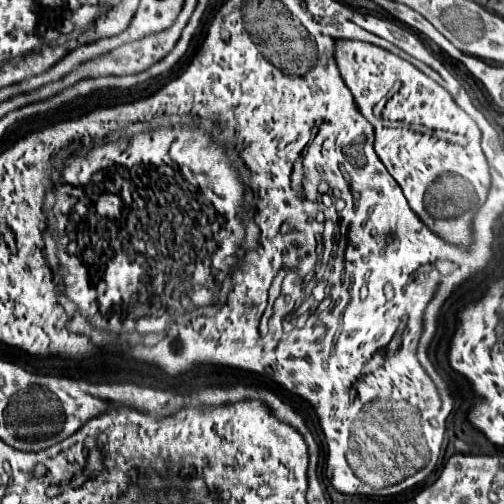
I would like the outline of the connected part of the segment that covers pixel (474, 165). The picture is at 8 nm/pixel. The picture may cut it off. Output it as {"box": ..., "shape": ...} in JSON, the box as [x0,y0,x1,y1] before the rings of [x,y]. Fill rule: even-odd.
{"box":[334,40,490,244],"shape":[[[336,40],[334,60],[358,110],[374,126],[374,150],[380,162],[402,188],[410,208],[440,238],[452,244],[468,244],[472,236],[472,210],[490,186],[488,162],[482,154],[480,130],[474,120],[456,106],[452,96],[440,84],[430,80],[410,62],[380,46],[358,40]],[[396,82],[398,88],[392,96],[392,112],[374,116],[372,108],[388,96]],[[462,204],[464,208],[460,208]],[[444,208],[452,208],[452,212],[446,216]]]}

